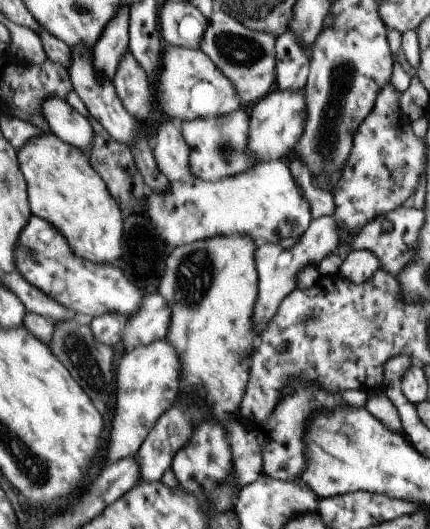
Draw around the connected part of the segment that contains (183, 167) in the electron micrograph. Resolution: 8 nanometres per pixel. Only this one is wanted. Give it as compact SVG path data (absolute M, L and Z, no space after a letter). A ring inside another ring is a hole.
M167 121L160 124L154 134L151 154L156 167L169 182L190 182L194 177L188 167L189 149L182 139L178 123Z

